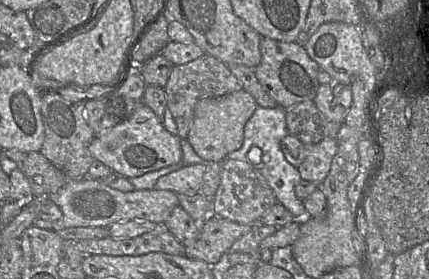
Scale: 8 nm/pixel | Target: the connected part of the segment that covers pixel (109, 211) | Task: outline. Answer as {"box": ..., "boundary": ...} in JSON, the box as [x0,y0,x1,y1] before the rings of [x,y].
{"box":[35,177,179,231],"boundary":[[[89,177],[68,179],[60,189],[44,198],[61,209],[62,218],[58,221],[37,219],[35,224],[54,231],[72,227],[107,227],[112,223],[127,220],[151,221],[163,225],[173,209],[179,205],[177,193],[173,191],[154,188],[123,192]]]}

